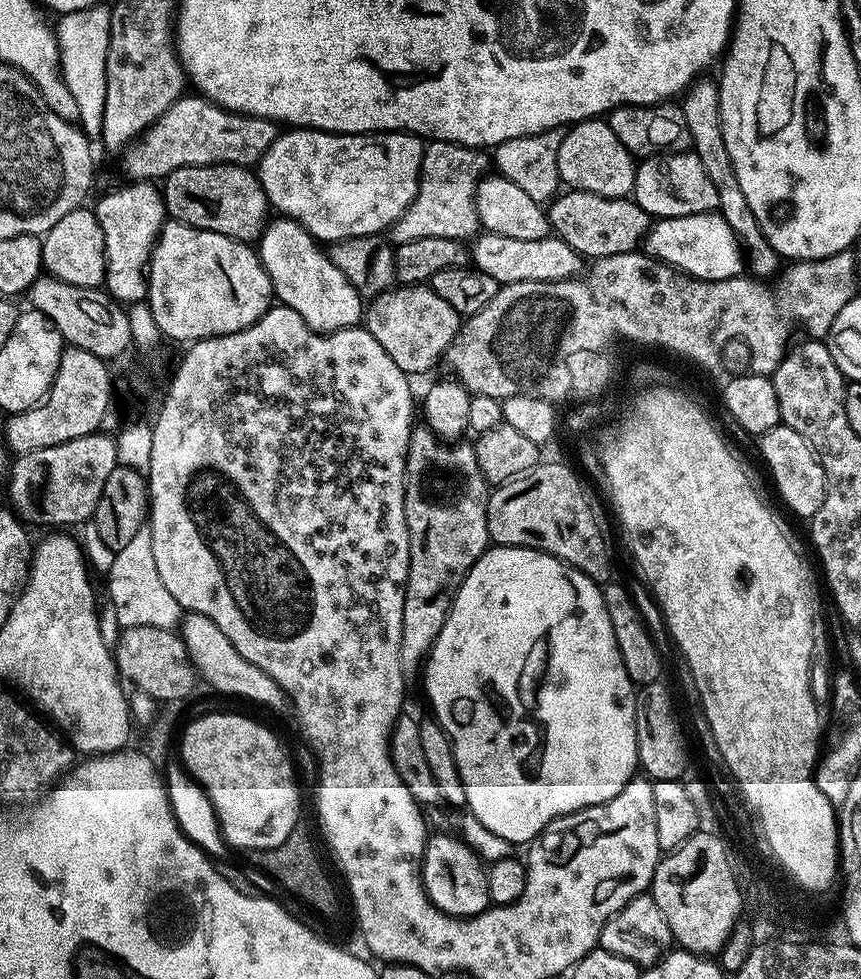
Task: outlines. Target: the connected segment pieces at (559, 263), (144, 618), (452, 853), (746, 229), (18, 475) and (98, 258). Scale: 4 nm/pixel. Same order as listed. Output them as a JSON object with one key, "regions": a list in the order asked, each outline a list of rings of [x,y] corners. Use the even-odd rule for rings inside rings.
{"regions":[[[[485,231],[477,235],[470,244],[470,256],[474,261],[475,267],[480,268],[486,274],[490,274],[490,278],[496,280],[497,285],[503,286],[513,284],[522,280],[567,280],[575,277],[580,271],[580,263],[582,257],[580,253],[575,252],[565,240],[560,239],[555,234],[542,236],[537,240],[523,240],[522,238],[508,238],[497,232]]],[[[141,526],[133,533],[121,548],[115,549],[112,565],[108,568],[107,599],[112,600],[121,629],[150,625],[175,629],[182,620],[182,606],[174,597],[164,594],[166,586],[154,566],[154,546],[152,529]],[[148,592],[157,592],[160,596],[148,596]]],[[[436,830],[424,841],[424,855],[419,862],[420,880],[424,883],[424,893],[438,909],[451,916],[477,916],[489,907],[488,887],[486,886],[485,861],[476,857],[476,852],[464,840]]],[[[697,78],[688,85],[683,93],[682,111],[684,114],[684,126],[686,129],[687,139],[692,139],[691,147],[694,149],[696,156],[706,168],[706,174],[710,176],[710,182],[718,192],[718,209],[721,216],[726,218],[730,230],[734,230],[740,247],[746,253],[746,268],[753,277],[769,278],[775,277],[782,268],[782,257],[775,252],[766,242],[750,206],[746,206],[746,197],[738,186],[738,178],[732,170],[730,156],[726,154],[726,142],[722,138],[722,126],[720,125],[720,89],[717,81],[704,80]]],[[[102,433],[17,455],[8,470],[7,499],[11,507],[21,517],[29,516],[34,522],[52,524],[54,528],[87,523],[94,515],[106,479],[118,466],[116,441]]],[[[81,206],[67,212],[50,231],[43,233],[40,250],[40,263],[47,275],[87,288],[99,288],[103,285],[104,235],[91,207]]]]}

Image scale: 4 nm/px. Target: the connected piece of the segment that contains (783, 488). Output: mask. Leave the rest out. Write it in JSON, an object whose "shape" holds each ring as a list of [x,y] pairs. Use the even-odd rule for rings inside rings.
{"shape":[[[783,422],[775,424],[772,428],[763,429],[759,433],[760,456],[780,491],[780,496],[804,518],[811,517],[816,512],[824,497],[824,471],[820,460],[812,451],[812,447],[804,441],[802,434]]]}

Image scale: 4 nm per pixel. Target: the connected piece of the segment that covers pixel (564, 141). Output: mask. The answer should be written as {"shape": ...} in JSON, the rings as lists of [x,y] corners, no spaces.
{"shape":[[[593,118],[571,125],[561,135],[556,165],[560,171],[561,181],[569,189],[603,196],[627,197],[632,191],[636,177],[637,161],[633,153],[622,144],[618,134],[614,134],[607,119]]]}

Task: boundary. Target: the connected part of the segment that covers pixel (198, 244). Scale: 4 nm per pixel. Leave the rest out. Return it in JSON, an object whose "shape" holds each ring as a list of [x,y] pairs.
{"shape":[[[169,219],[150,249],[146,301],[164,338],[191,342],[252,324],[270,306],[272,283],[251,243]]]}

